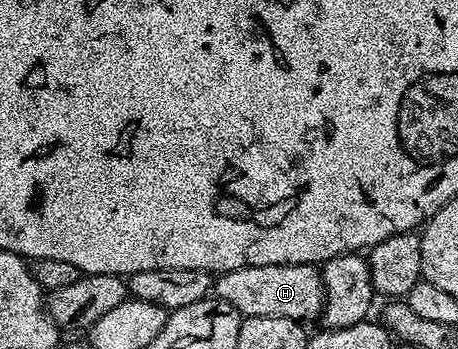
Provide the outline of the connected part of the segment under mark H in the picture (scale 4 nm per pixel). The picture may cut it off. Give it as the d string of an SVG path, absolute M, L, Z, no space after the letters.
M311 263L295 265L255 265L216 276L212 294L227 301L241 316L287 317L298 321L316 320L325 305L325 286L320 270Z

